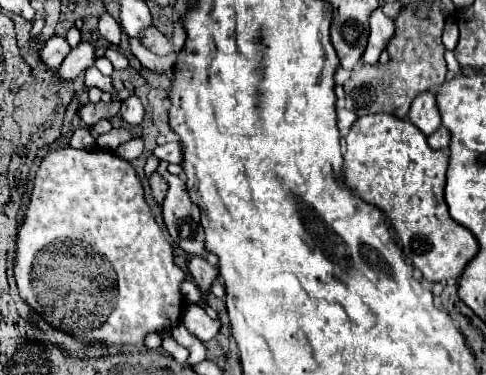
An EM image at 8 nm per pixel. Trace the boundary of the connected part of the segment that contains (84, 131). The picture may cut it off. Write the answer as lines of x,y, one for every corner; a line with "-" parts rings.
79,128
75,130
70,140
70,146
76,149
94,149
96,142
88,128

